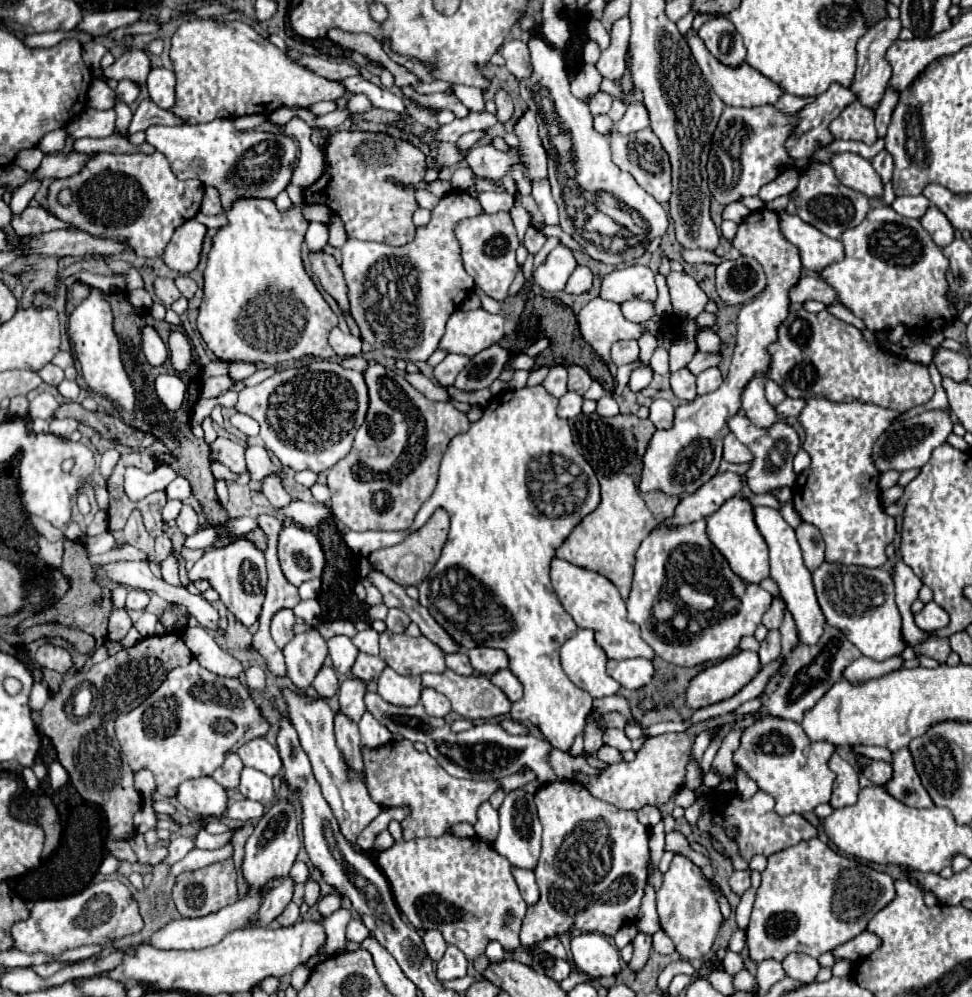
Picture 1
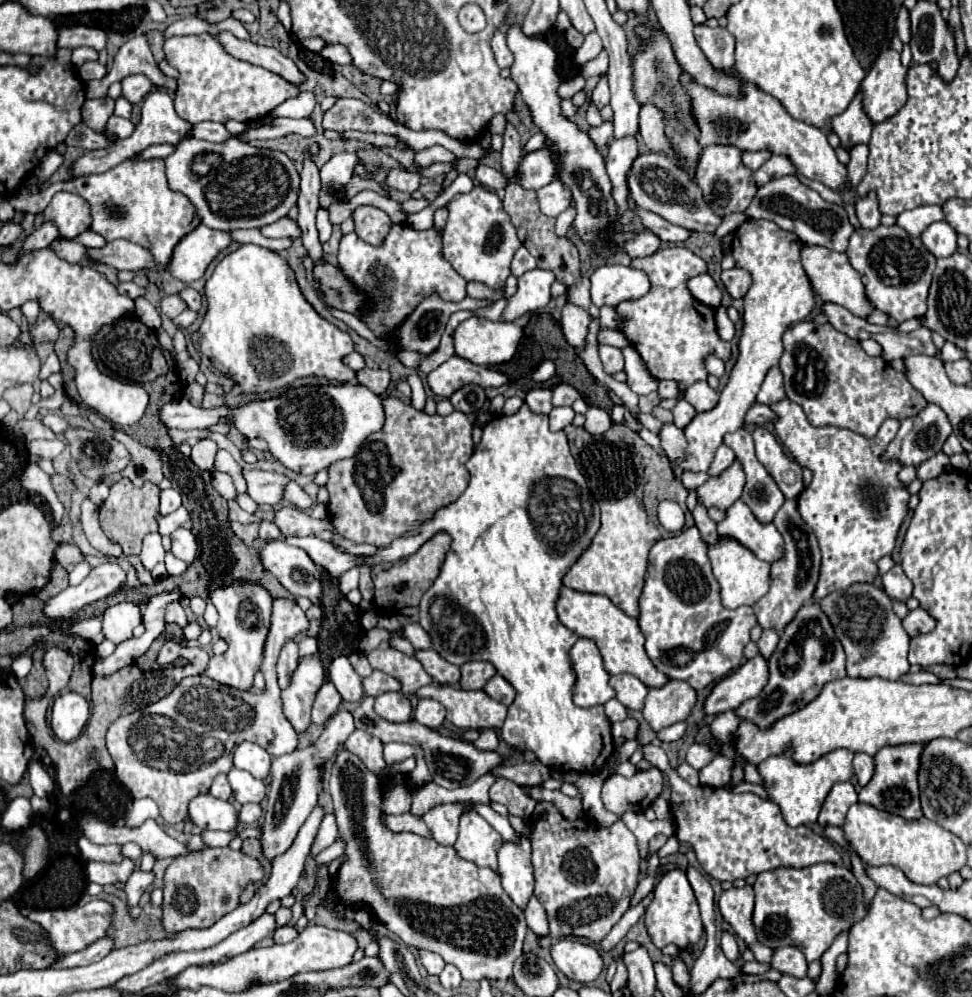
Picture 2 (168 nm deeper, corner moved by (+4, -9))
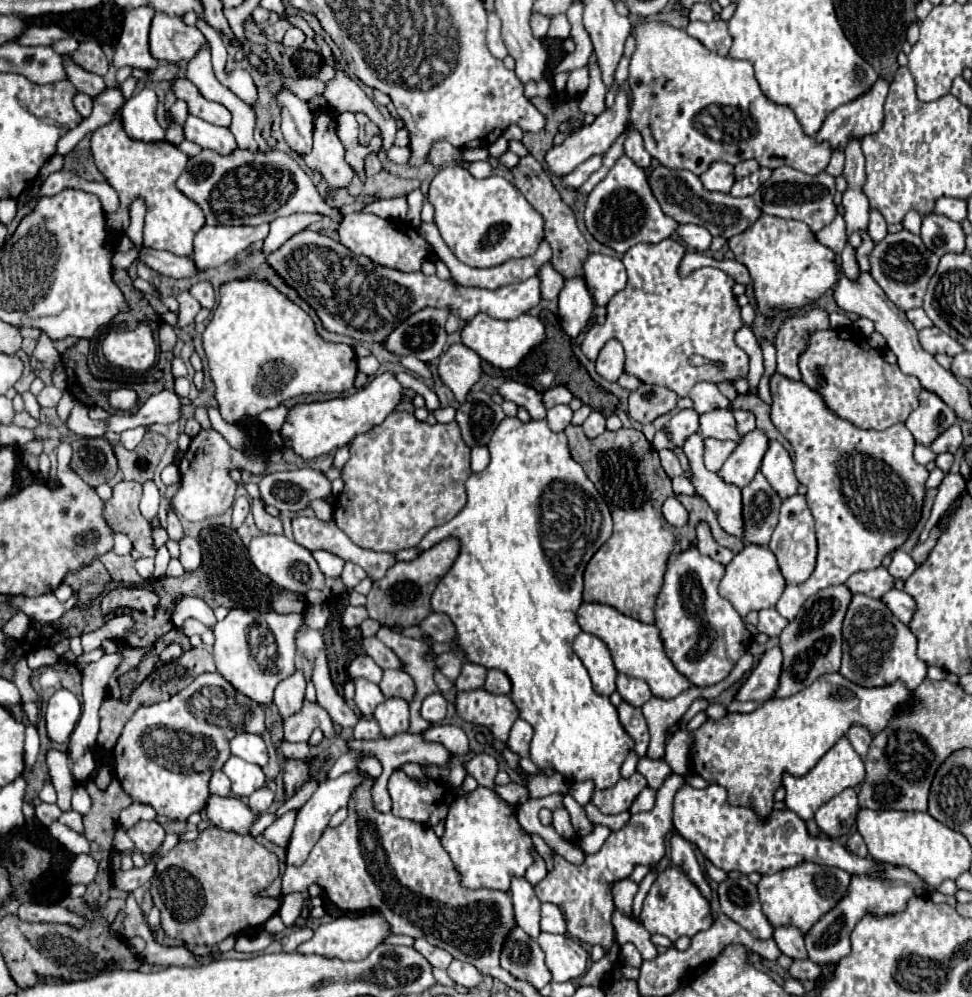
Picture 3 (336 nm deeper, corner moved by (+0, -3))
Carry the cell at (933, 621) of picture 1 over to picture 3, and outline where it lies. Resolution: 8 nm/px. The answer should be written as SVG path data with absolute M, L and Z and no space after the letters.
M891 589L887 591L881 601L893 611L893 615L901 621L901 623L909 623L913 613L915 613L915 601L911 595L907 595L905 591L899 589Z

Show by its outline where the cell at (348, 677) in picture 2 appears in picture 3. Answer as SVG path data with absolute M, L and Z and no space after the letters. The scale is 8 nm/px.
M353 679L353 683L355 683L355 705L359 713L369 715L375 711L379 703L385 701L381 689L375 683L369 683L365 679Z

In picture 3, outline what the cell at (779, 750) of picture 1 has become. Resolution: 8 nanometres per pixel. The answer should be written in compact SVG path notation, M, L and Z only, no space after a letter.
M841 737L821 759L819 763L801 779L785 775L783 777L783 787L787 791L785 795L785 805L787 809L791 809L793 813L797 813L801 819L813 819L815 811L827 803L829 799L833 799L837 793L841 793L847 787L857 787L859 783L865 781L865 763L863 759L855 753L855 749L851 747L851 743L847 741L847 737Z

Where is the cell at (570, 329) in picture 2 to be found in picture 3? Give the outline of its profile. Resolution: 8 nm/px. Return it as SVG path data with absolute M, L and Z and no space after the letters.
M579 277L565 279L565 285L559 293L559 317L565 333L569 337L577 337L591 317L591 311L593 299L585 281Z

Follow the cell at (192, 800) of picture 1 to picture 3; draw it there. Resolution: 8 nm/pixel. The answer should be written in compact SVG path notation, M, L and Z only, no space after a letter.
M211 795L207 801L207 817L219 829L239 835L251 835L251 827L255 823L255 813L251 813L249 805L237 797Z

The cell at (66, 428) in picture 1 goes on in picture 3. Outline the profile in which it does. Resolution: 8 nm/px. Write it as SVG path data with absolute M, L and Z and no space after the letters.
M21 411L21 413L15 413L13 415L13 425L17 427L27 427L27 429L35 429L39 425L37 419L33 419L27 411Z

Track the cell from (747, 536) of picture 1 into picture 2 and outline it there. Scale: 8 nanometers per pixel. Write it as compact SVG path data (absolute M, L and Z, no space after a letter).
M727 535L719 537L717 543L709 545L709 561L713 565L713 573L721 585L721 601L727 609L737 609L741 605L755 605L769 587L769 565L755 557L753 551L747 551L741 543L735 543L735 539L727 539Z

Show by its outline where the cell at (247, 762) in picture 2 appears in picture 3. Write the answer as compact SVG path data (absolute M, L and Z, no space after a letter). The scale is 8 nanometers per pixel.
M251 733L235 735L231 739L231 755L237 755L259 767L267 765L267 747L261 735L251 735Z

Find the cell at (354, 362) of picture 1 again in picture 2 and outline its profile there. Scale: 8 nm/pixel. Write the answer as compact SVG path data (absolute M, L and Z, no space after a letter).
M365 367L365 369L357 371L357 381L361 385L369 387L375 393L385 393L385 389L389 385L389 379L391 379L391 375L387 371L381 371L381 369L369 369L369 367Z

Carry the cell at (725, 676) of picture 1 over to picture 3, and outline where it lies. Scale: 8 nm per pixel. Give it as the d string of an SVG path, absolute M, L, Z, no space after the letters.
M773 647L763 653L759 665L749 673L747 681L737 693L739 701L757 701L763 703L775 695L779 689L779 673L781 673L783 653L779 647Z

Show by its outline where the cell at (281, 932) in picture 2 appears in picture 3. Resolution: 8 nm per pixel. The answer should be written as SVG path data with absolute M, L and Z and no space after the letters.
M309 927L293 929L289 935L285 935L285 937L281 939L281 943L283 943L283 951L285 951L285 953L293 953L293 951L297 951L297 947L299 947L301 943L309 941L311 937L313 937L313 931L311 931Z

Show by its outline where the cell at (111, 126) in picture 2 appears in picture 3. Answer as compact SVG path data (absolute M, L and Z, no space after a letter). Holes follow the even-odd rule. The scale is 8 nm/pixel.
M141 89L137 95L131 97L131 101L125 103L121 115L123 115L125 133L131 139L145 142L165 140L166 131L162 129L155 117L158 103L157 93L153 89ZM129 105L133 113L129 113Z

